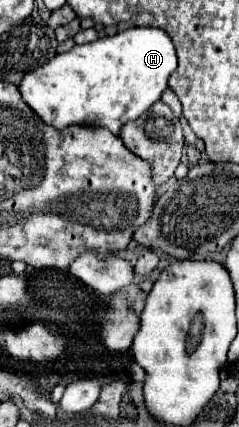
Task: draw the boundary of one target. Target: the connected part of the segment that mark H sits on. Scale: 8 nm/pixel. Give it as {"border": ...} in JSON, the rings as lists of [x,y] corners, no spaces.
{"border":[[[129,28],[115,36],[99,38],[91,44],[73,46],[65,54],[57,54],[51,62],[27,72],[19,84],[23,100],[49,126],[65,130],[69,126],[103,126],[119,136],[121,126],[133,122],[149,110],[169,88],[167,82],[177,66],[177,54],[171,38],[159,28]]]}

